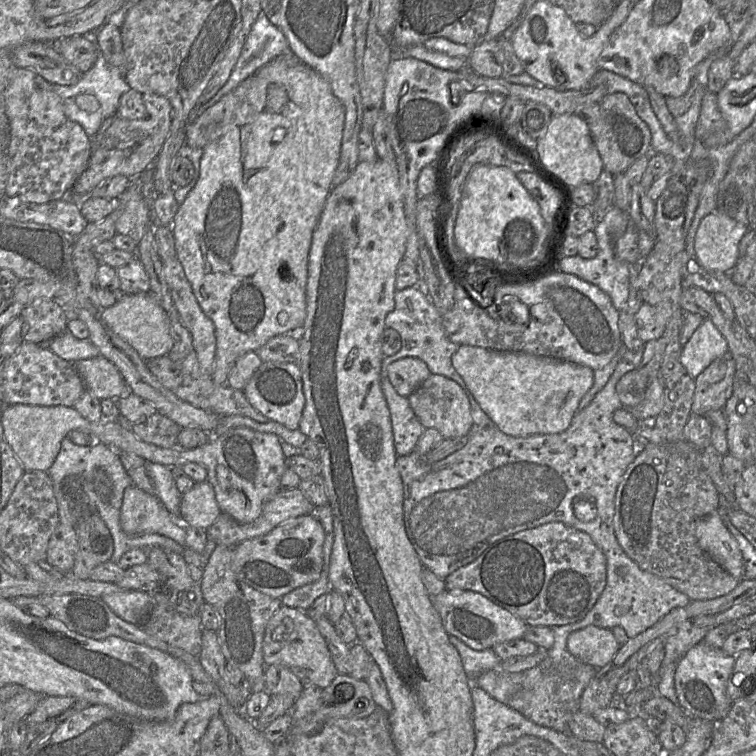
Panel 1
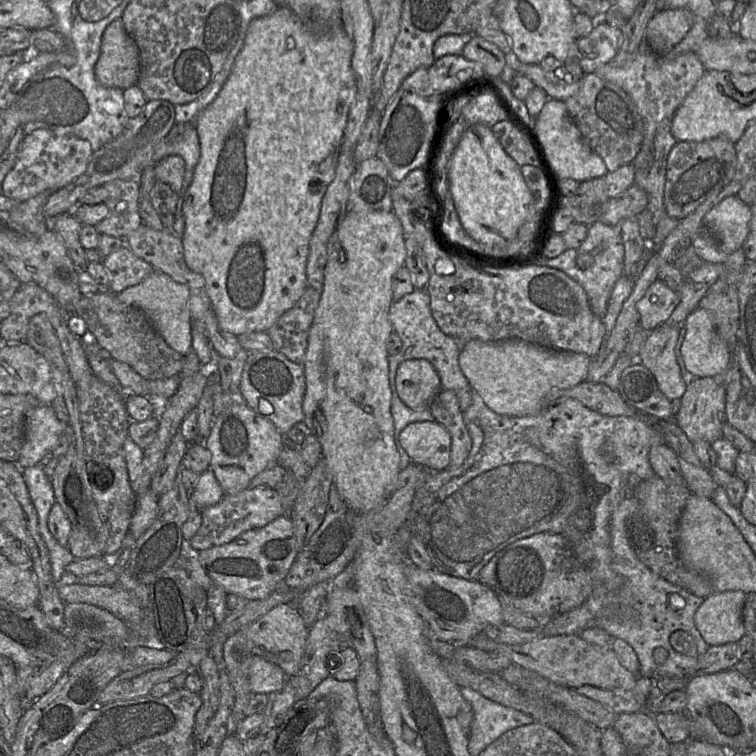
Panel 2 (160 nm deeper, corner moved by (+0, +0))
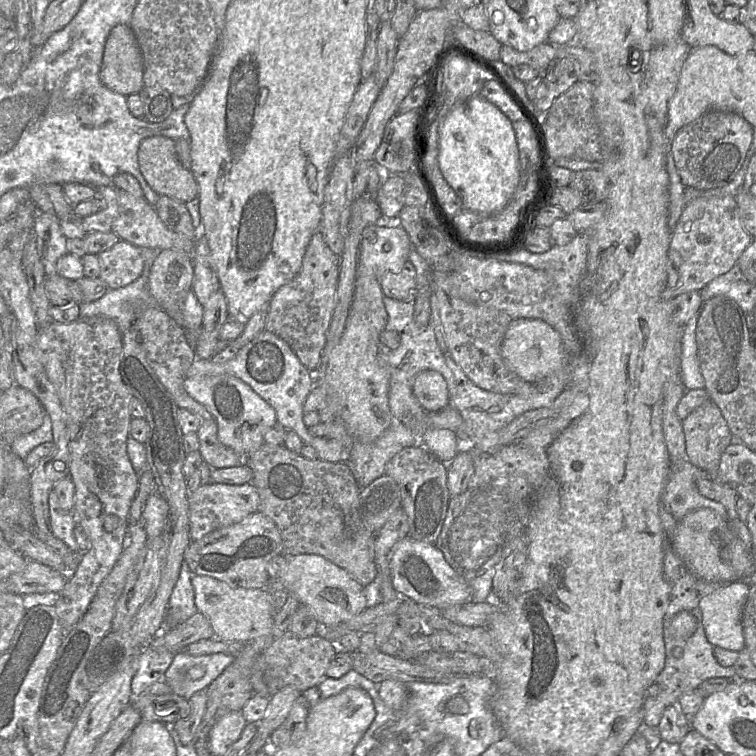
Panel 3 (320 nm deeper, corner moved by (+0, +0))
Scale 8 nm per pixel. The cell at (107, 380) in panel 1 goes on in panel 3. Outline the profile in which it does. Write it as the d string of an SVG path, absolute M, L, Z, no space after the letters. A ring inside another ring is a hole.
M264 329L252 341L238 350L231 360L224 363L215 363L211 359L195 359L186 372L186 379L218 374L235 376L251 386L259 396L275 409L277 422L285 429L295 431L304 443L314 447L319 459L333 463L345 460L346 449L338 440L315 436L309 432L308 427L304 424L303 403L305 403L314 386L314 380L312 372L301 363L285 340Z

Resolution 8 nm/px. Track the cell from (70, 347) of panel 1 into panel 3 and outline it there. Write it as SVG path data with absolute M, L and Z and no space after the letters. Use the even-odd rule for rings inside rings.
M218 374L187 378L184 381L184 388L190 397L203 404L214 417L218 427L218 439L247 460L250 454L264 443L265 433L277 423L275 409L259 396L251 386L235 376Z

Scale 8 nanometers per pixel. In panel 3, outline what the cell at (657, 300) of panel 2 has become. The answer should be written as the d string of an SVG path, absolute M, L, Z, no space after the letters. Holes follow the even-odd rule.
M734 196L697 197L690 201L672 229L667 285L662 292L662 298L673 300L678 295L700 291L710 281L727 273L752 240L738 219L738 206Z

